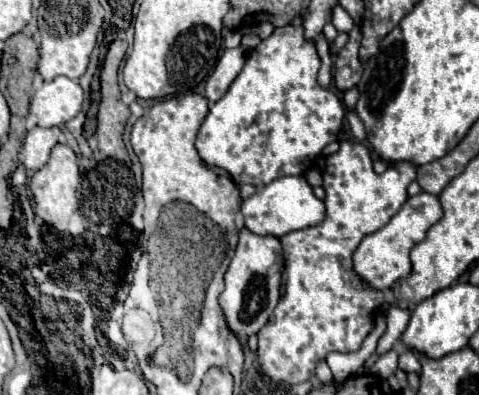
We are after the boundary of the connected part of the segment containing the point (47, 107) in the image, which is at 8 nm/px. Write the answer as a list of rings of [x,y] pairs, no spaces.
[[[58,76],[52,82],[44,82],[40,90],[32,94],[30,112],[36,114],[38,126],[62,126],[72,120],[84,102],[84,90],[76,80]]]

